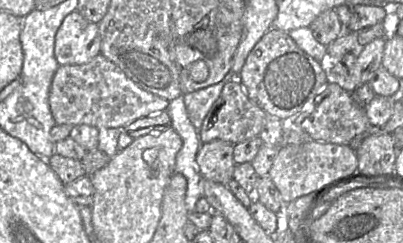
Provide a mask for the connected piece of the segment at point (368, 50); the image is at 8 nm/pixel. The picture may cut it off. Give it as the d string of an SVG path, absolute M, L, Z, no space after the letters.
M386 38L373 40L362 47L356 63L345 79L337 80L348 92L354 91L358 86L369 82L373 73L382 65Z

